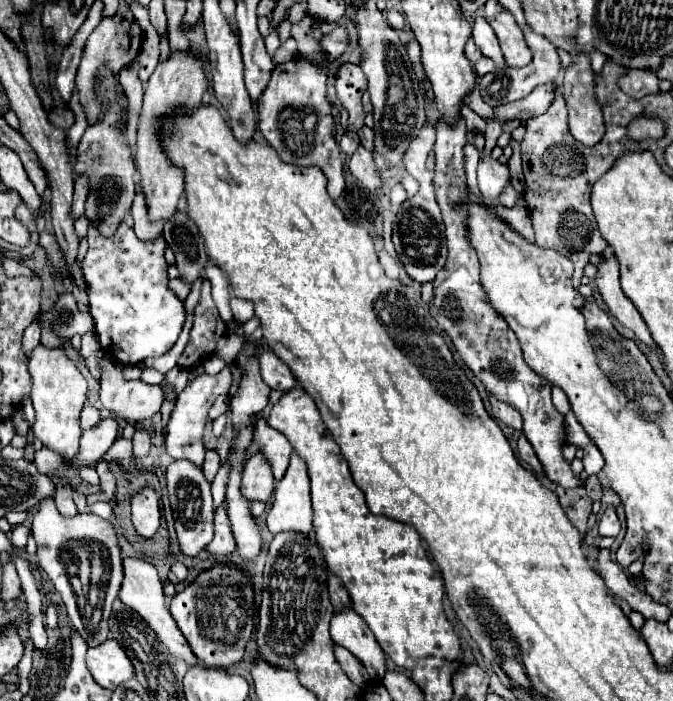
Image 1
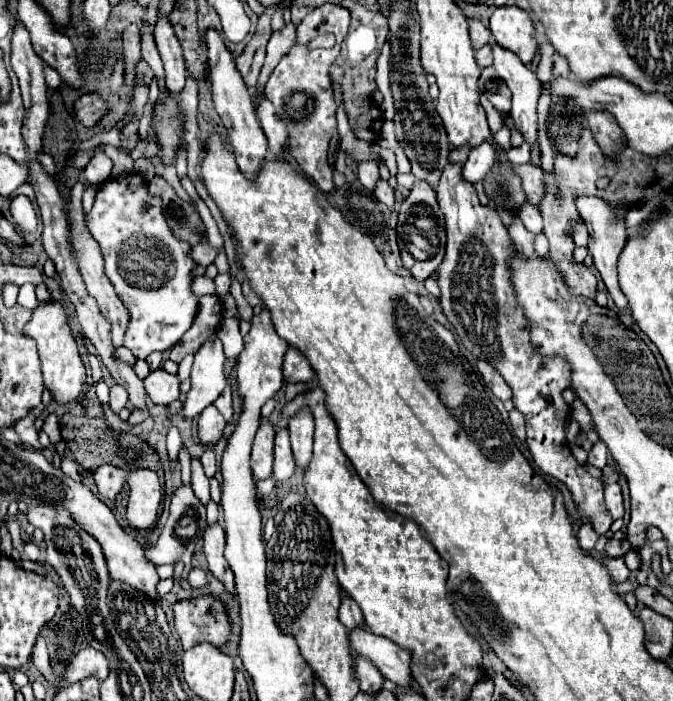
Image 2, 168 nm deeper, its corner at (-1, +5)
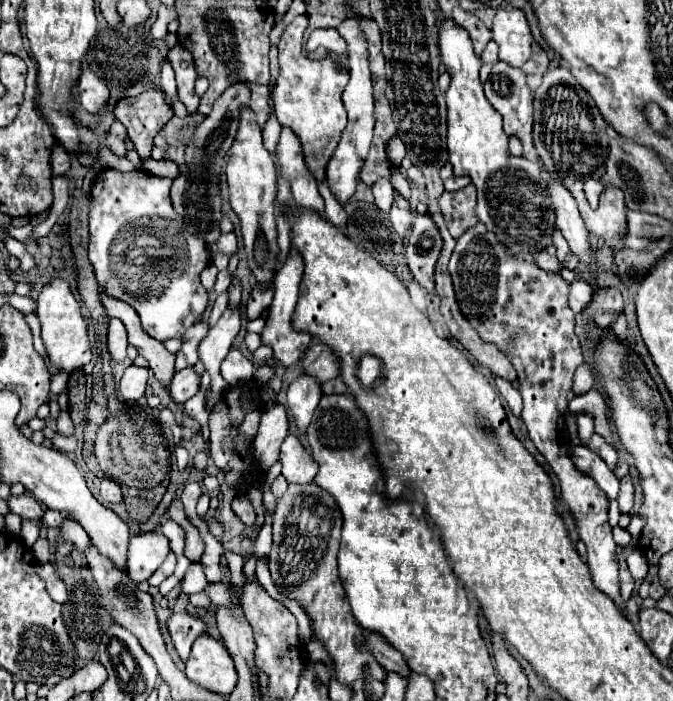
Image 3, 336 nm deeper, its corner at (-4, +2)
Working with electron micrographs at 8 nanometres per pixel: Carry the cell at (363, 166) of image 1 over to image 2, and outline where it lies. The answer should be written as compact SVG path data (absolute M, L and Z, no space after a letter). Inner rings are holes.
M379 180L377 190L375 190L375 196L377 196L389 210L393 210L393 204L395 204L395 188L393 188L387 180Z

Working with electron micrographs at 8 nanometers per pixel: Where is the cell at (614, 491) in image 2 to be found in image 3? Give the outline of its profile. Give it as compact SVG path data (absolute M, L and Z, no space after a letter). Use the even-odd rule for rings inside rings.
M626 475L620 481L620 493L618 493L618 505L622 513L628 513L632 509L634 503L634 487L632 487L632 479Z

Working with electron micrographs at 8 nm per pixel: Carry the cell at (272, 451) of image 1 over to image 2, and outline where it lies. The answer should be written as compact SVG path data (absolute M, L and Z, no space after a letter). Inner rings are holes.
M287 428L277 430L275 436L275 464L273 476L277 482L287 482L295 474L295 458L291 454L291 444L287 440Z

